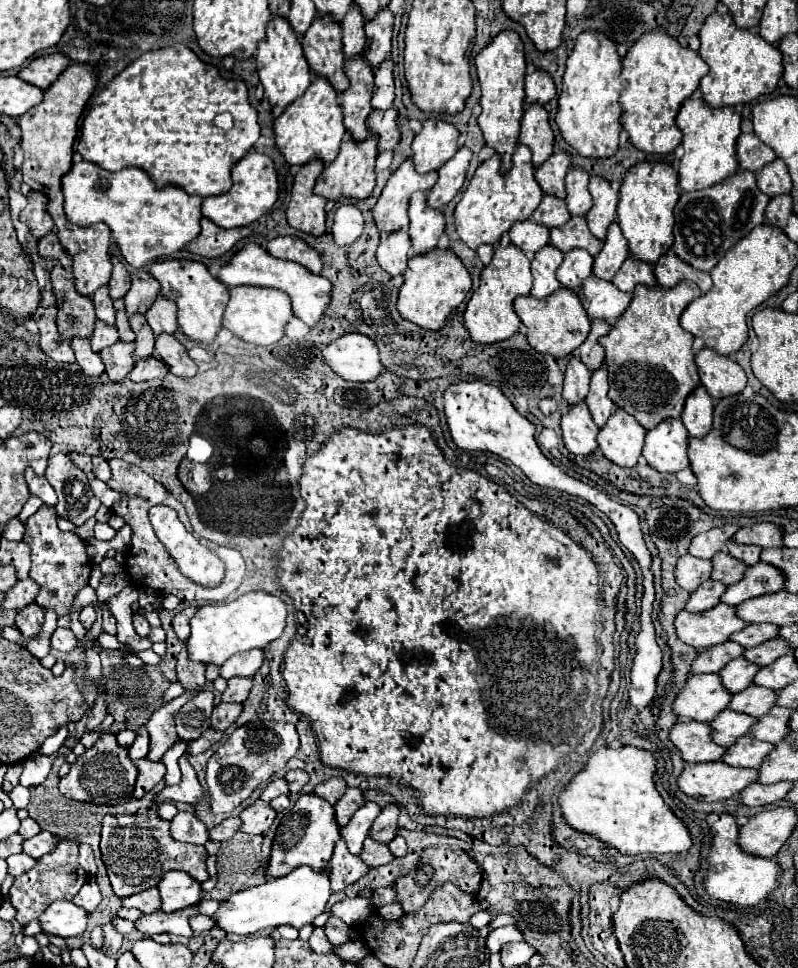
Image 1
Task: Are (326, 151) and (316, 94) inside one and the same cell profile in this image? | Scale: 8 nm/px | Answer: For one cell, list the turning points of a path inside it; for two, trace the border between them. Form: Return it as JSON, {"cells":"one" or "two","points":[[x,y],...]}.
{"cells":"one","points":[[323,145]]}

